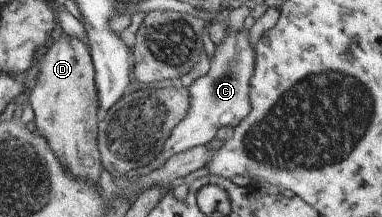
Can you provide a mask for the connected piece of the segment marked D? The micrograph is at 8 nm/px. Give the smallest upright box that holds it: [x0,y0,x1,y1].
[29,30,102,181]

